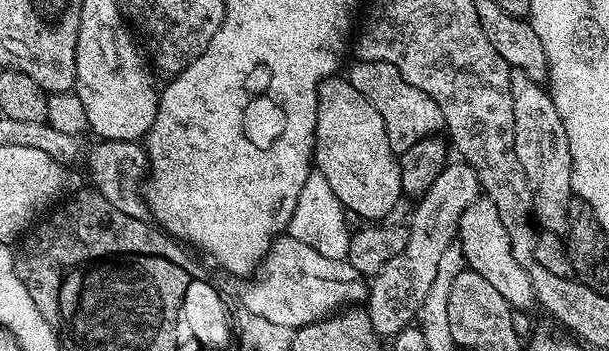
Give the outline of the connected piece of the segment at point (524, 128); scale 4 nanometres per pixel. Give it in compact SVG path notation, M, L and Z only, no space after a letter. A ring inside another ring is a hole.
M514 72L511 76L511 99L515 111L515 155L527 175L533 192L533 217L544 232L563 235L567 231L569 200L575 196L571 147L567 143L567 131L563 127L563 119L559 115L557 104L553 101L550 90L542 82L532 81L530 77L522 73Z

